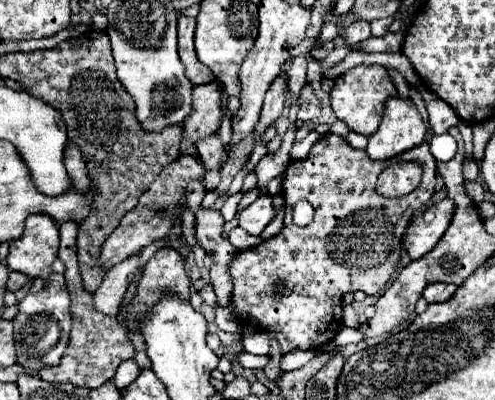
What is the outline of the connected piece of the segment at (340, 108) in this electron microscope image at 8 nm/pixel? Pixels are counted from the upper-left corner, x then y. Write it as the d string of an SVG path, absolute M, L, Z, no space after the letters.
M358 65L340 75L334 81L334 87L330 91L332 99L332 109L340 121L344 121L352 131L362 133L362 135L372 135L382 119L382 109L388 97L396 93L396 87L392 85L388 71L380 65Z

